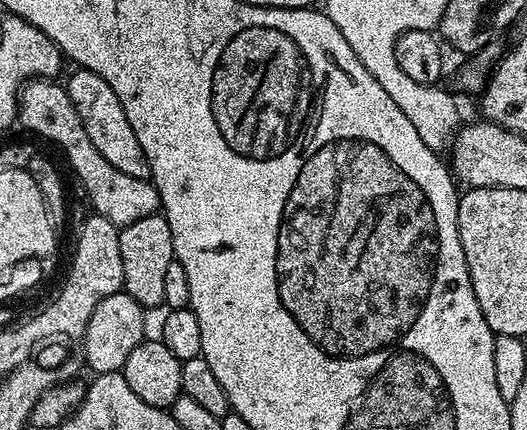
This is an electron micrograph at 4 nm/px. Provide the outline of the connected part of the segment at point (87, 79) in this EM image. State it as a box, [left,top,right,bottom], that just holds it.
[66,68,150,179]

